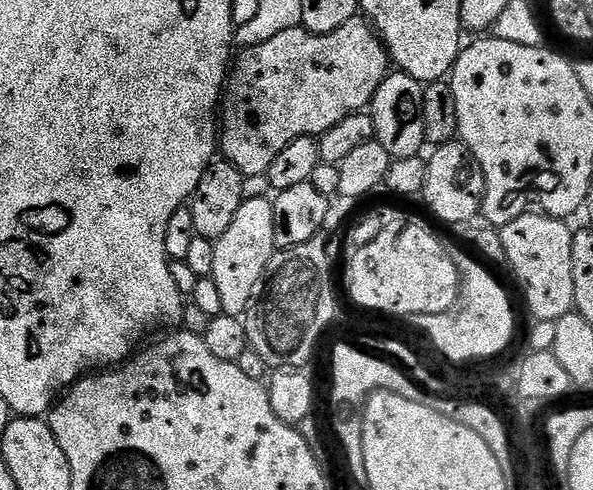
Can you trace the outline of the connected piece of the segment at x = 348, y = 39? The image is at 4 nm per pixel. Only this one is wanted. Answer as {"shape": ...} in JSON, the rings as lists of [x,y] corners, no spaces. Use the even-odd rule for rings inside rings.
{"shape":[[[357,17],[346,21],[346,25],[342,25],[342,29],[338,29],[329,35],[311,35],[309,31],[304,30],[303,26],[288,29],[286,33],[278,33],[278,37],[272,37],[270,41],[266,41],[262,45],[241,50],[238,58],[231,64],[230,74],[222,92],[222,130],[218,135],[219,150],[227,162],[233,163],[240,170],[241,175],[245,177],[249,175],[267,175],[274,157],[278,157],[278,153],[282,153],[282,149],[286,149],[295,139],[319,137],[334,125],[338,125],[338,121],[342,121],[346,116],[363,112],[371,104],[373,97],[382,85],[382,81],[388,74],[390,74],[388,52],[385,51],[380,36],[372,30],[363,18]]]}

